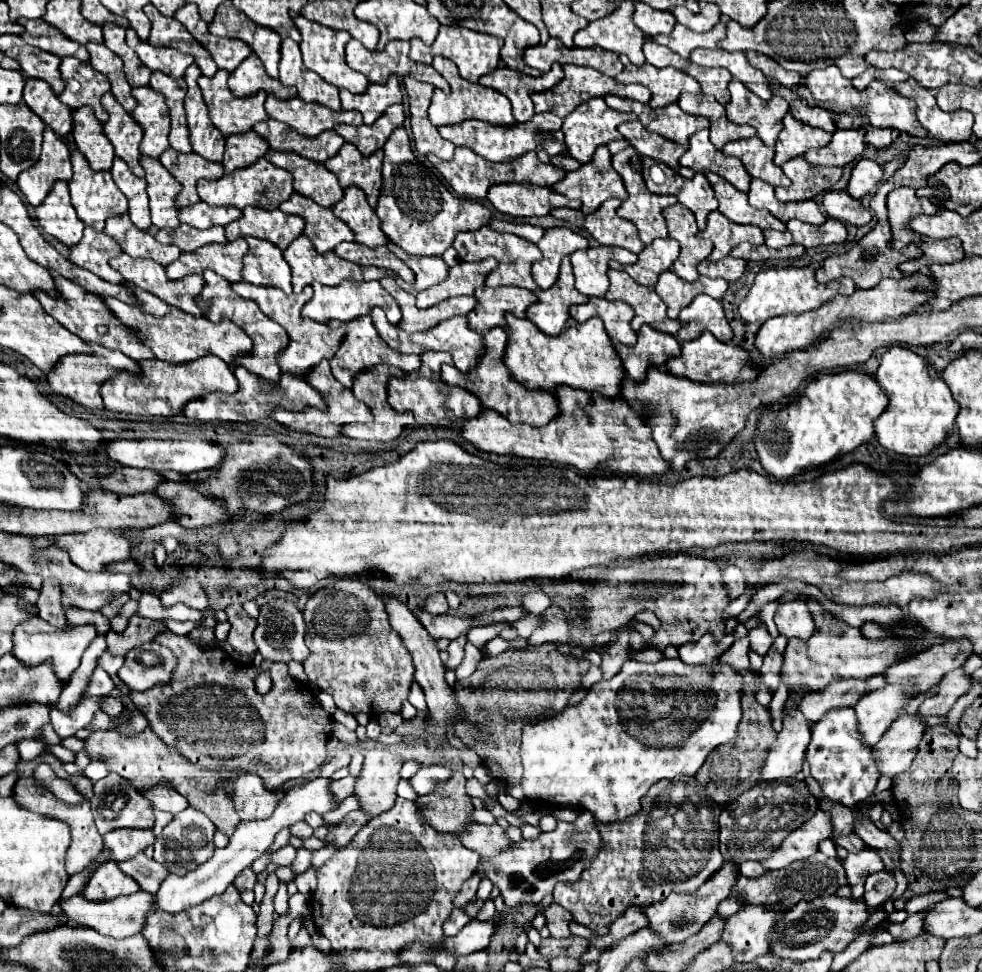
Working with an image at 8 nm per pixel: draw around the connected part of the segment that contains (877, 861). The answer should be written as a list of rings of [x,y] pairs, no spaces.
[[[860,851],[860,853],[854,853],[854,855],[848,855],[844,861],[842,861],[842,867],[846,871],[846,879],[848,879],[848,885],[852,889],[852,899],[860,899],[864,895],[864,881],[868,875],[872,873],[878,873],[884,869],[884,863],[882,859],[878,857],[876,851]]]

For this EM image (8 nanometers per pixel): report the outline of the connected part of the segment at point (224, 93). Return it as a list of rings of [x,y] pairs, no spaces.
[[[218,71],[214,77],[202,75],[198,79],[202,97],[208,105],[210,121],[224,137],[252,131],[256,123],[268,119],[268,113],[264,109],[264,101],[266,101],[264,91],[238,99],[230,93],[226,81],[228,81],[226,71]]]

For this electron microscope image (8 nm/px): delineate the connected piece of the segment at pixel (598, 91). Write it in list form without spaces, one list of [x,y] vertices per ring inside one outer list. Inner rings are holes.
[[[564,65],[564,79],[554,85],[552,89],[548,91],[540,91],[540,93],[534,93],[532,95],[532,101],[534,101],[534,107],[536,107],[536,113],[544,113],[544,111],[550,111],[558,117],[566,117],[570,115],[580,103],[592,99],[592,97],[606,97],[606,95],[618,95],[618,97],[628,97],[628,99],[634,99],[634,101],[640,101],[640,103],[648,103],[648,99],[652,97],[648,89],[644,89],[642,85],[622,85],[618,83],[616,79],[612,77],[606,77],[602,75],[600,71],[596,69],[590,69],[590,67],[578,67],[578,65]]]

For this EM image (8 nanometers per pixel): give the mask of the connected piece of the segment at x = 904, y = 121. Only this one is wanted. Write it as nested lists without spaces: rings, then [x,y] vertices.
[[[830,65],[826,69],[820,71],[812,71],[808,77],[804,77],[804,81],[800,83],[800,87],[796,89],[796,93],[806,99],[806,103],[810,107],[822,107],[830,113],[846,113],[846,115],[862,115],[868,117],[868,121],[874,127],[890,127],[890,129],[898,129],[904,131],[912,137],[926,137],[928,133],[920,127],[918,119],[916,119],[916,105],[912,103],[912,99],[902,97],[900,93],[896,93],[892,87],[888,87],[882,81],[872,81],[864,91],[858,91],[850,79],[842,77],[840,69]]]

